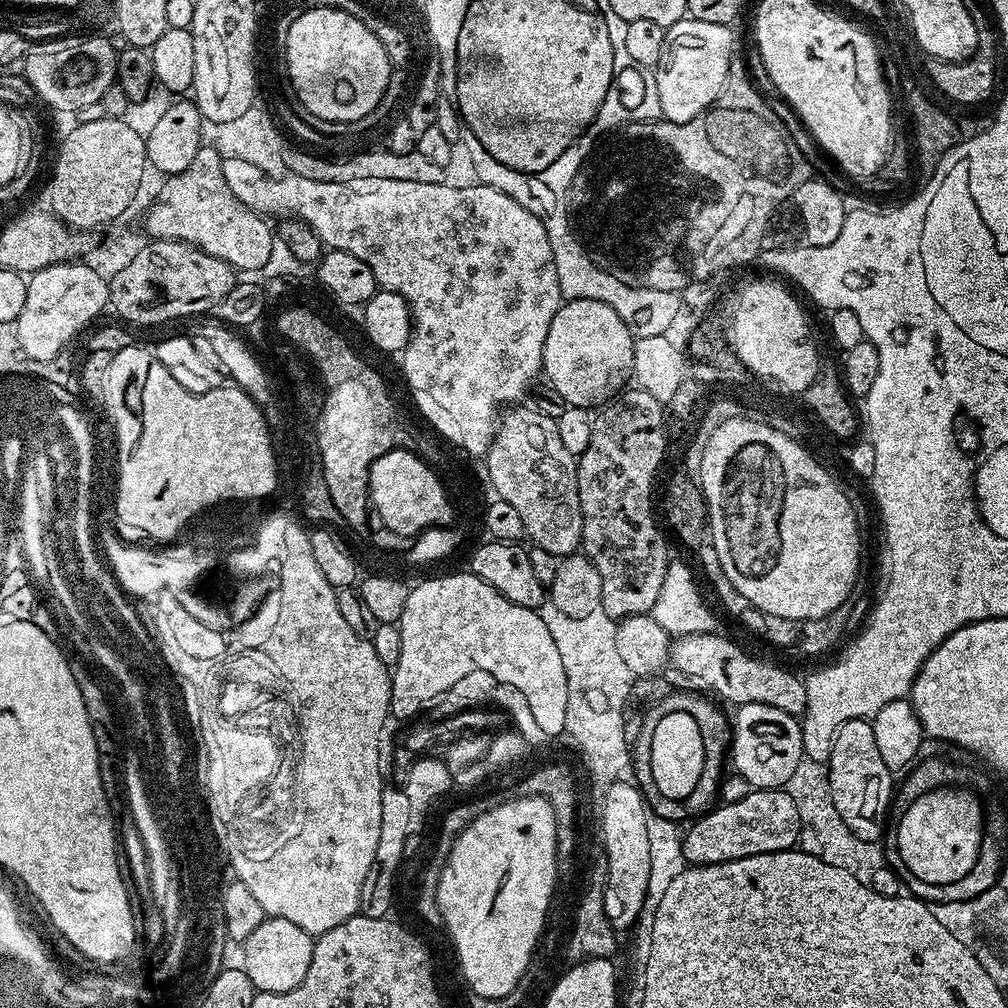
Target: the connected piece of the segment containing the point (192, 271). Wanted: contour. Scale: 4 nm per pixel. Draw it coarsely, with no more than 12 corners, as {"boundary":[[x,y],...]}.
{"boundary":[[153,239],[110,282],[132,324],[210,313],[235,268]]}

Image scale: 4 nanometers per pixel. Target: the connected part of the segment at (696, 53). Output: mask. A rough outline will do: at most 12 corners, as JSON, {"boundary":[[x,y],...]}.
{"boundary":[[691,18],[666,29],[654,69],[663,119],[721,99],[732,31]]}

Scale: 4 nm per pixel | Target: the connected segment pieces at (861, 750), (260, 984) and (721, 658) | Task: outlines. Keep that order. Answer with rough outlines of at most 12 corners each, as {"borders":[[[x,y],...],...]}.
{"borders":[[[871,719],[832,737],[830,794],[854,835],[879,841],[894,774]],[[266,918],[242,941],[256,992],[306,978],[314,938]],[[712,630],[670,644],[670,664],[732,706],[800,718],[801,677]]]}

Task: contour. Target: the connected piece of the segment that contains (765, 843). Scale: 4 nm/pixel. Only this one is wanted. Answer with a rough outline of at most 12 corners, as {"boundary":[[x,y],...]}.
{"boundary":[[784,788],[749,790],[683,833],[692,866],[787,852],[802,827]]}

